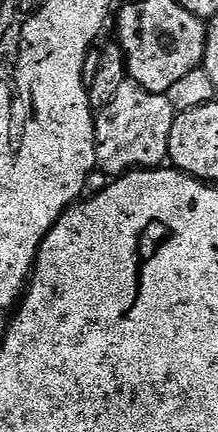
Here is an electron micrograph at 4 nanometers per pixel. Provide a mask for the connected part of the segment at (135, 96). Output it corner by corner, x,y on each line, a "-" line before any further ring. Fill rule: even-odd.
125,81
114,93
110,105
95,112
96,165
108,177
127,175
129,171
160,169
165,166
170,145
170,129
177,112
172,110
167,95
155,95

